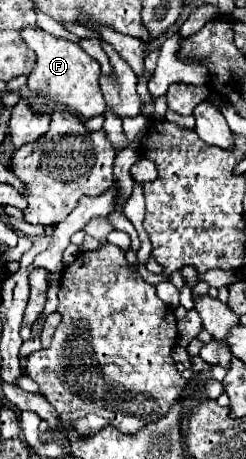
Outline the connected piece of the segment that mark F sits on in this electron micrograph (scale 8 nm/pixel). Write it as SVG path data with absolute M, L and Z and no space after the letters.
M25 27L21 31L21 37L37 55L35 67L29 73L29 81L27 81L29 87L27 99L31 107L37 107L37 111L69 109L75 111L81 119L89 119L105 113L105 99L99 91L101 67L93 57L89 57L77 43L61 37L53 37L39 27Z

